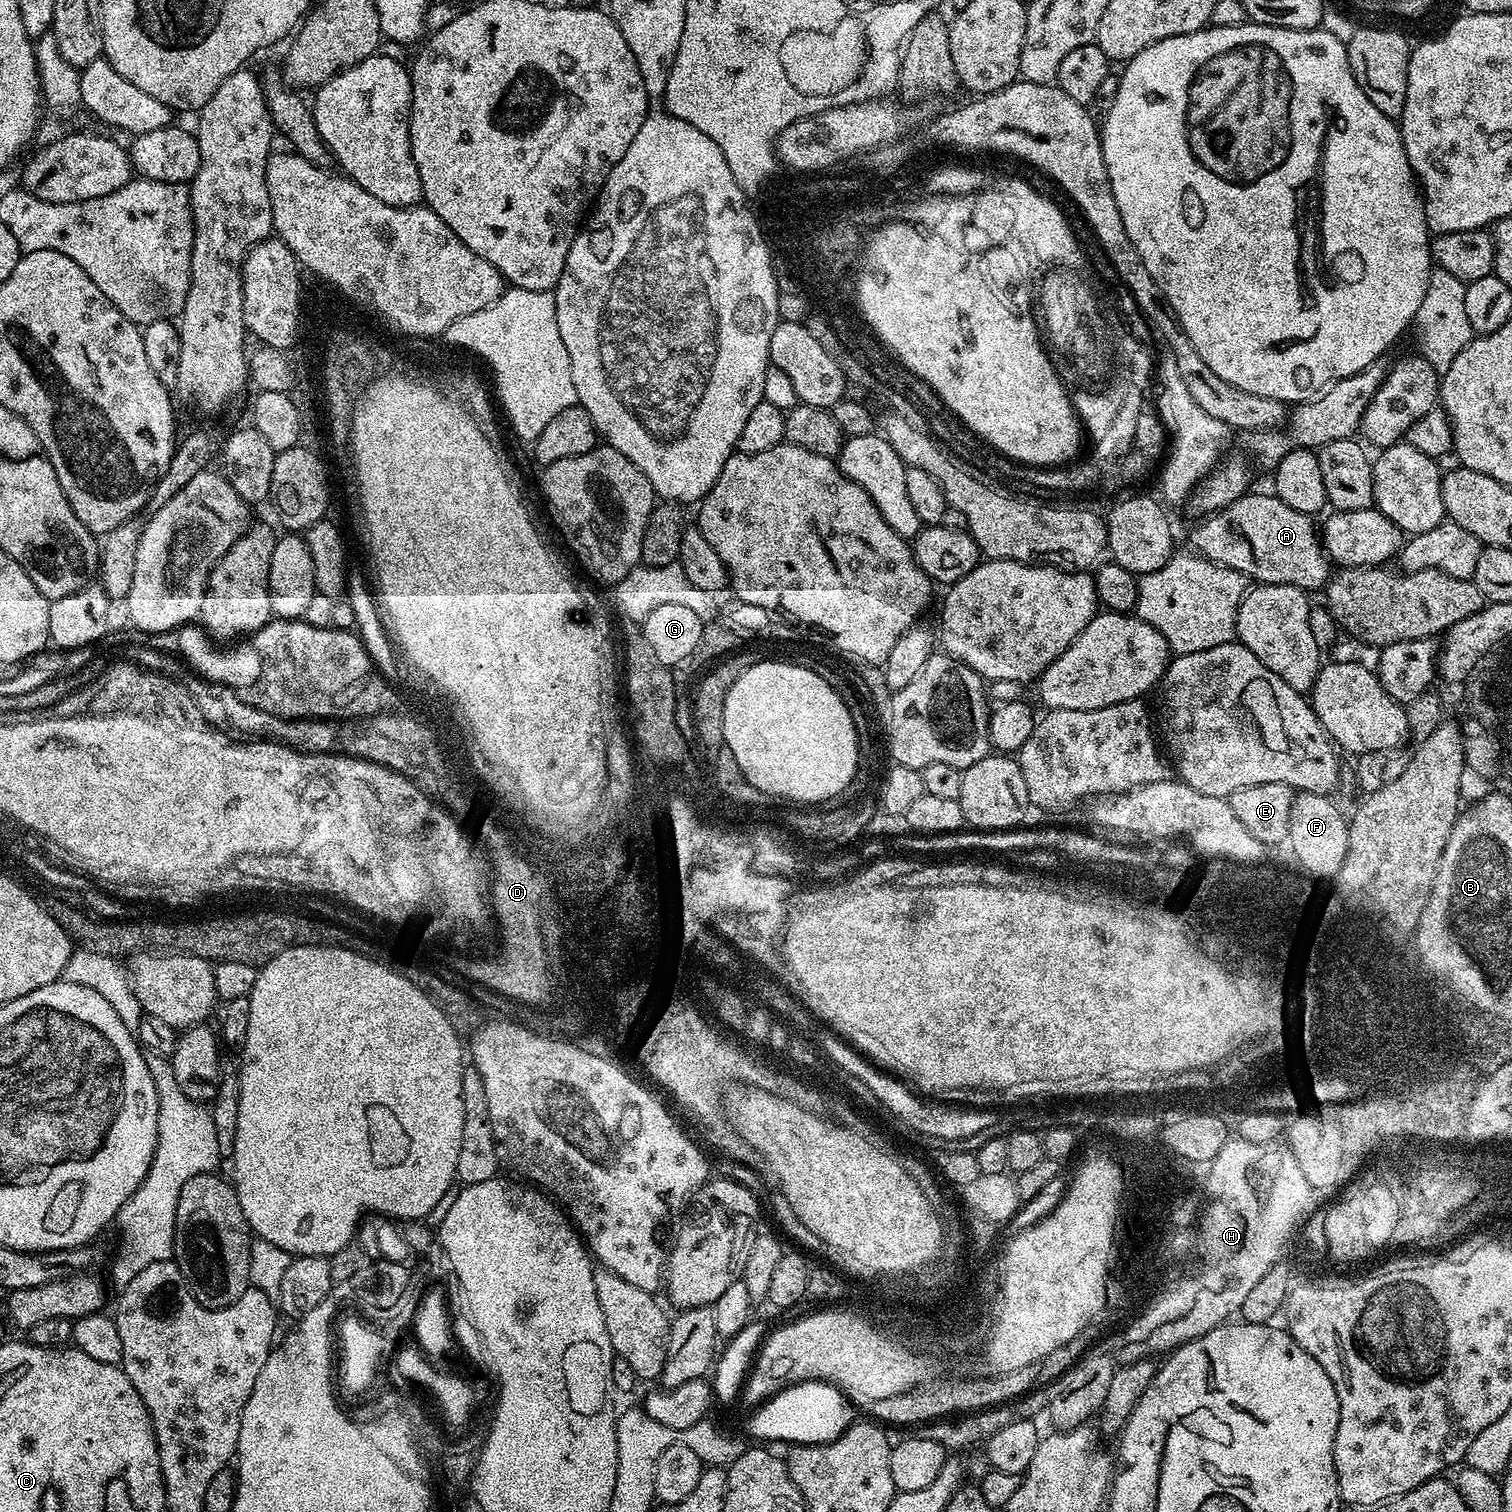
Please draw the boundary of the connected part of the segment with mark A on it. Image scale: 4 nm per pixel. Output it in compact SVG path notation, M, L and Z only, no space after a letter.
M1249 491L1221 512L1205 515L1201 520L1204 521L1192 532L1191 547L1196 555L1205 556L1207 560L1213 560L1215 564L1221 564L1230 570L1238 570L1257 585L1285 584L1313 590L1312 588L1323 589L1330 579L1328 553L1324 550L1317 525L1316 528L1312 525L1313 517L1307 516L1305 512L1290 510L1290 506L1286 506L1286 502L1279 500L1275 494L1268 493L1267 496L1264 492Z

